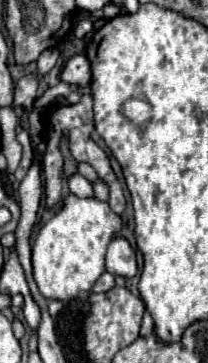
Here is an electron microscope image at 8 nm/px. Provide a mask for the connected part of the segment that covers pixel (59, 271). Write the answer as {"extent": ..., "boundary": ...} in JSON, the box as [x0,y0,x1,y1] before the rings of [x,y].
{"extent":[32,194,122,300],"boundary":[[[68,194],[60,212],[40,228],[32,246],[34,280],[40,294],[48,300],[70,300],[76,294],[90,292],[104,272],[106,248],[120,228],[122,218],[110,210],[108,202]]]}

